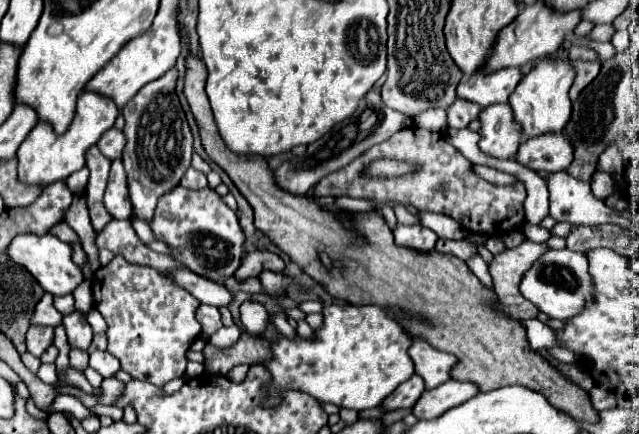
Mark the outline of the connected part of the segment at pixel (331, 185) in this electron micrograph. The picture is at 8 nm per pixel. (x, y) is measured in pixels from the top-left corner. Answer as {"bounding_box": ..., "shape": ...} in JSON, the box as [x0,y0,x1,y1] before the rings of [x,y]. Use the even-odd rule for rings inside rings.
{"bounding_box":[314,128,526,234],"shape":[[[404,128],[396,132],[392,138],[372,146],[360,158],[354,158],[348,166],[324,176],[314,186],[314,196],[350,196],[350,198],[368,198],[368,200],[382,200],[382,202],[398,202],[402,206],[412,206],[418,210],[428,208],[426,212],[440,212],[452,216],[460,222],[462,228],[468,232],[482,232],[482,234],[502,234],[514,224],[518,228],[524,224],[524,198],[526,188],[522,182],[516,186],[494,186],[482,180],[474,170],[472,162],[464,158],[452,144],[448,144],[440,132],[430,132],[426,128]],[[374,158],[404,158],[414,160],[420,164],[418,172],[402,178],[388,178],[388,180],[374,180],[368,176],[360,176],[360,170],[368,168]]]}

